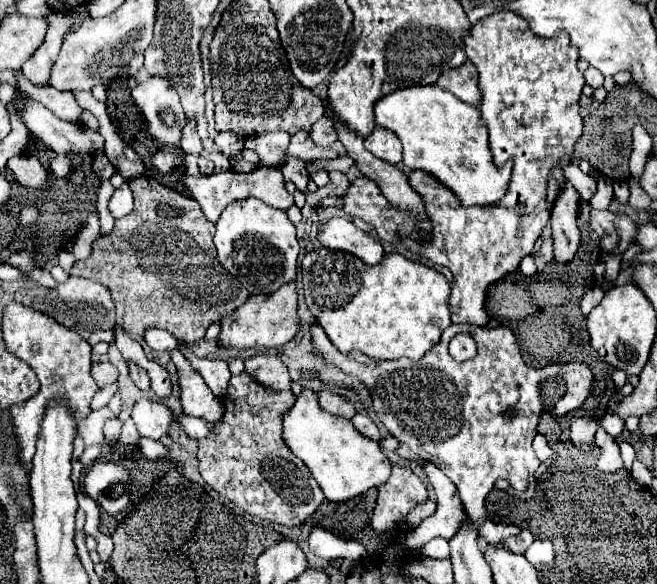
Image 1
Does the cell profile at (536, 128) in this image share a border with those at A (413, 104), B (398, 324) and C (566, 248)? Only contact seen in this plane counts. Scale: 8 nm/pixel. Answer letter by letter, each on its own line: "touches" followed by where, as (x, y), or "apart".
A: touches (493, 162)
B: touches (447, 306)
C: touches (554, 201)

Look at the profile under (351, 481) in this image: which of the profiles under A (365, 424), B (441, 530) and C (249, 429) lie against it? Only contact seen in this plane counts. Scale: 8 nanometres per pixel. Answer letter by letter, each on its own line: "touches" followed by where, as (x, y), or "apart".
A: touches (361, 432)
B: apart
C: touches (297, 456)

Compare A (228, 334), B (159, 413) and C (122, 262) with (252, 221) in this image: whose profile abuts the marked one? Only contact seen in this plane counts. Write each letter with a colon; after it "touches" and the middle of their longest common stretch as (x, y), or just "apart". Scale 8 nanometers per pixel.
A: touches (272, 292)
B: apart
C: touches (223, 266)

